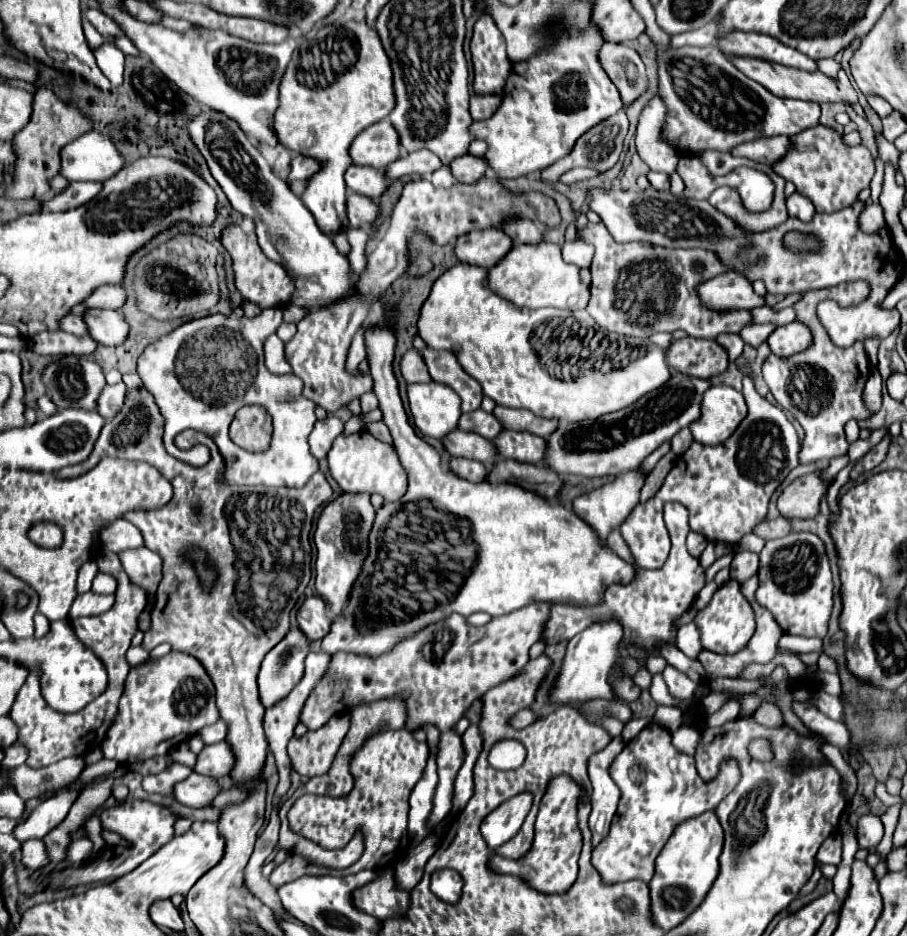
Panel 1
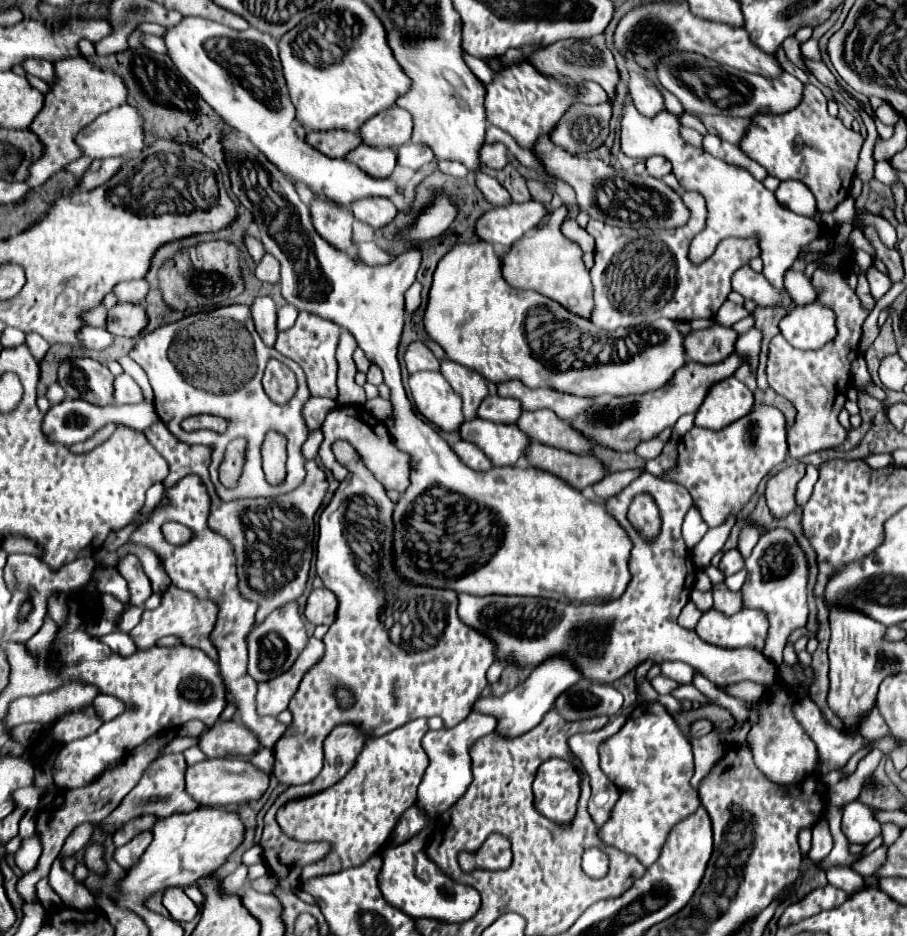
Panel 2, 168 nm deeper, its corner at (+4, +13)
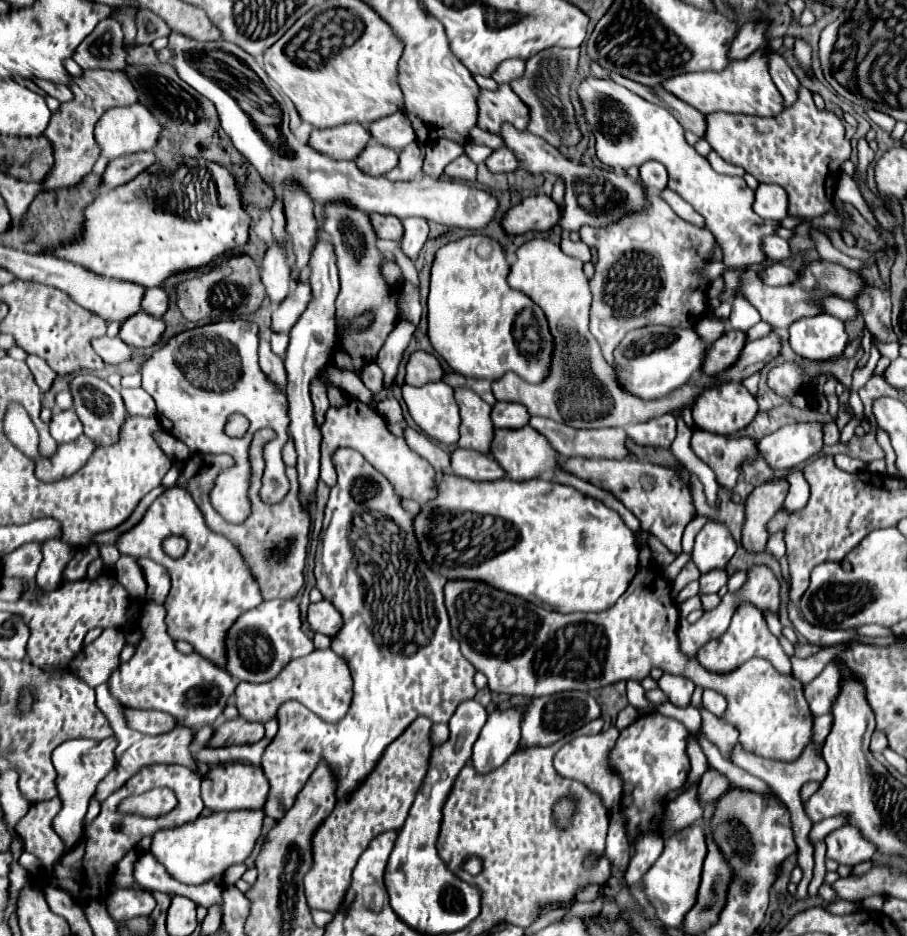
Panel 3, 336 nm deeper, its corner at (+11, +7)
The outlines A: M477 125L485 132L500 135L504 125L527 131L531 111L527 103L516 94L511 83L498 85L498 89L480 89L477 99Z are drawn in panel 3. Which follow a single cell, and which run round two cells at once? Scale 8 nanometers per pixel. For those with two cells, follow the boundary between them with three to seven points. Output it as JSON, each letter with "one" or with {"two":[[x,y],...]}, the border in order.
{"A":"one"}

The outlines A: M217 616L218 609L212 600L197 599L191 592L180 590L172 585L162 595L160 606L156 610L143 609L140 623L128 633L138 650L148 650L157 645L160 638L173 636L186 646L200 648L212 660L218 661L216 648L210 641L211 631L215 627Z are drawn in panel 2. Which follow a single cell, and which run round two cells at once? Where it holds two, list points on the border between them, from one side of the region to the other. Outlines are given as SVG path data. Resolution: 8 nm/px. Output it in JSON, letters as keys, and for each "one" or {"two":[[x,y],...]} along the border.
{"A":"one"}

